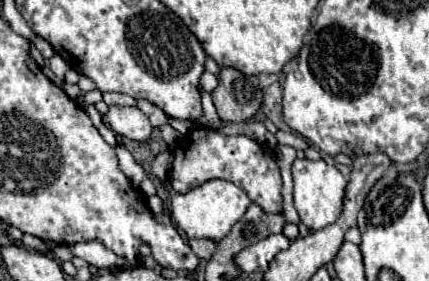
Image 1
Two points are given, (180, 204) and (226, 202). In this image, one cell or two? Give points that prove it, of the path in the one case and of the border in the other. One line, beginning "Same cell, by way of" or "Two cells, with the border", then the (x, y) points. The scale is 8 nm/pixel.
Same cell, by way of (203, 206)

